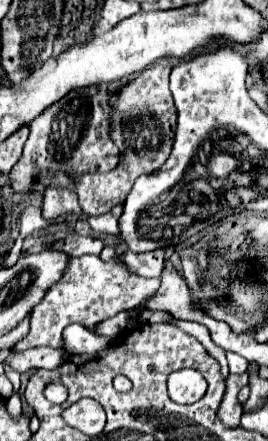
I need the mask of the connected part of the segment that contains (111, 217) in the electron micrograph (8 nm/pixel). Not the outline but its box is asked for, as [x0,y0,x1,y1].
[88,206,122,236]

